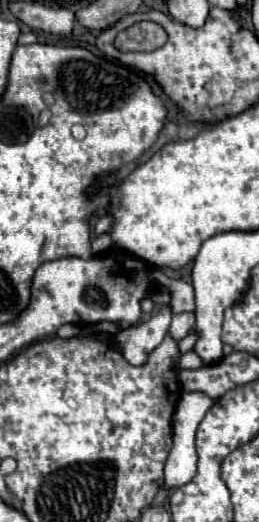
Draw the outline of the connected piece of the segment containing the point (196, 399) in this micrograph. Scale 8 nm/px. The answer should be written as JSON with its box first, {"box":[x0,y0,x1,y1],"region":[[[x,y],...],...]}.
{"box":[164,393,212,487],"region":[[[184,393],[176,405],[176,413],[172,419],[174,445],[166,461],[166,485],[164,487],[180,487],[194,477],[194,467],[198,461],[194,435],[204,419],[204,413],[212,407],[212,399],[204,393]]]}

